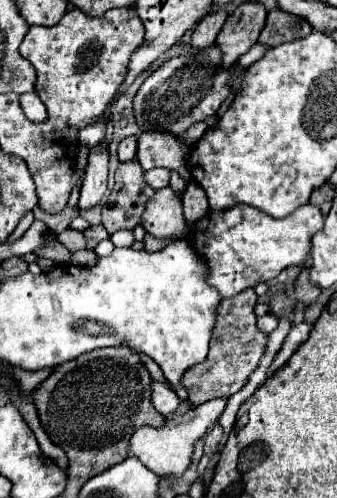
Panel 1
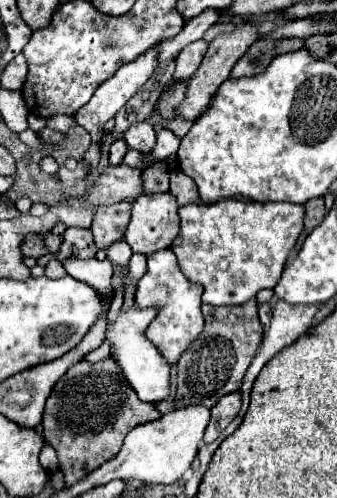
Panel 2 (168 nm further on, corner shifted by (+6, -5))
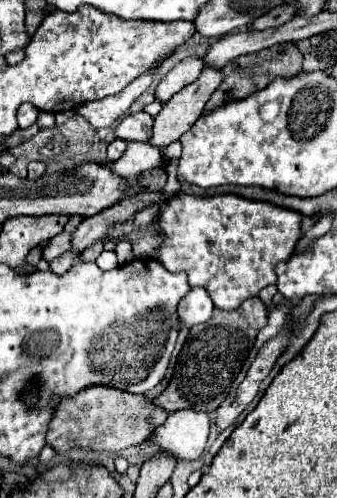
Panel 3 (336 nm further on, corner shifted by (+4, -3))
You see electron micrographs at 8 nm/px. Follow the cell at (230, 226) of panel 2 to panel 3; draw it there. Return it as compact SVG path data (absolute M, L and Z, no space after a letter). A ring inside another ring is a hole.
M179 194L161 208L159 226L163 232L163 244L159 250L159 262L169 272L187 272L191 286L203 286L215 308L235 310L241 302L255 298L265 286L275 284L275 264L287 260L295 252L295 244L301 238L301 218L297 210L281 208L269 202L255 202L235 194L217 194L211 198Z

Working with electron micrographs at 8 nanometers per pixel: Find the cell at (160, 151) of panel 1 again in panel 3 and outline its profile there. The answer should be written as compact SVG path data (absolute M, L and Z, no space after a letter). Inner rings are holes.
M137 112L137 114L129 114L121 120L121 124L117 126L115 134L121 140L149 140L151 138L151 128L153 128L153 118L147 112Z

